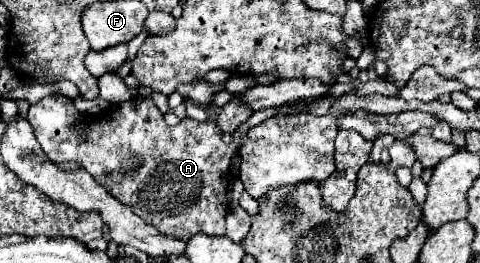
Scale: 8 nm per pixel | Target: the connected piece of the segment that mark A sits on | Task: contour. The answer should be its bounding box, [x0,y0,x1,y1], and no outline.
[27,95,245,241]

